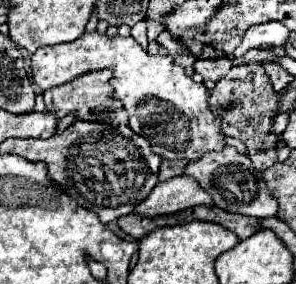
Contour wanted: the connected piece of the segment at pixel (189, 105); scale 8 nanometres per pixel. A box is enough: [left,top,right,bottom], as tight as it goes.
[32,33,224,161]

